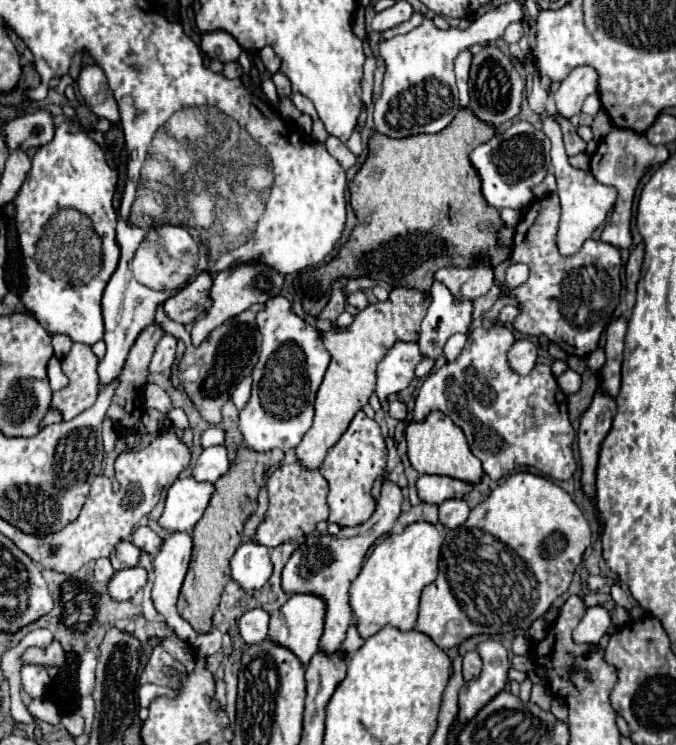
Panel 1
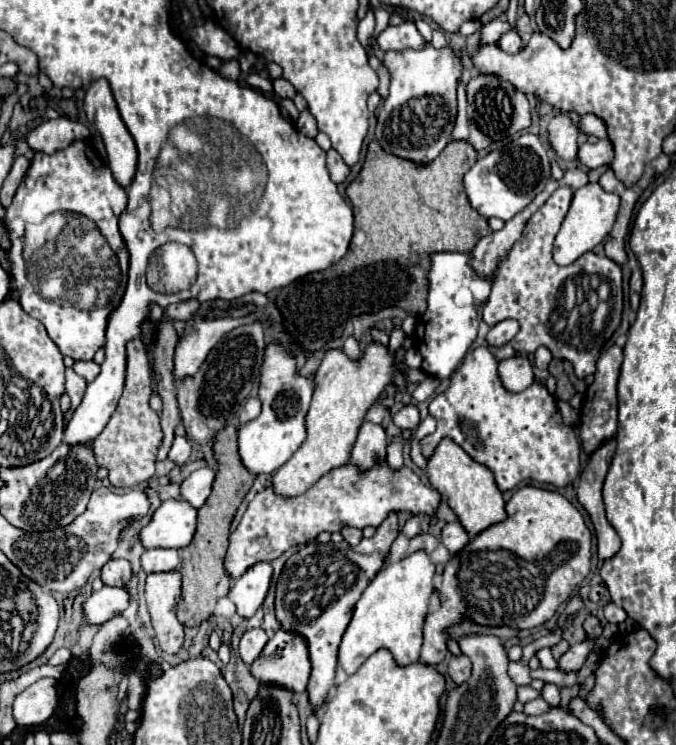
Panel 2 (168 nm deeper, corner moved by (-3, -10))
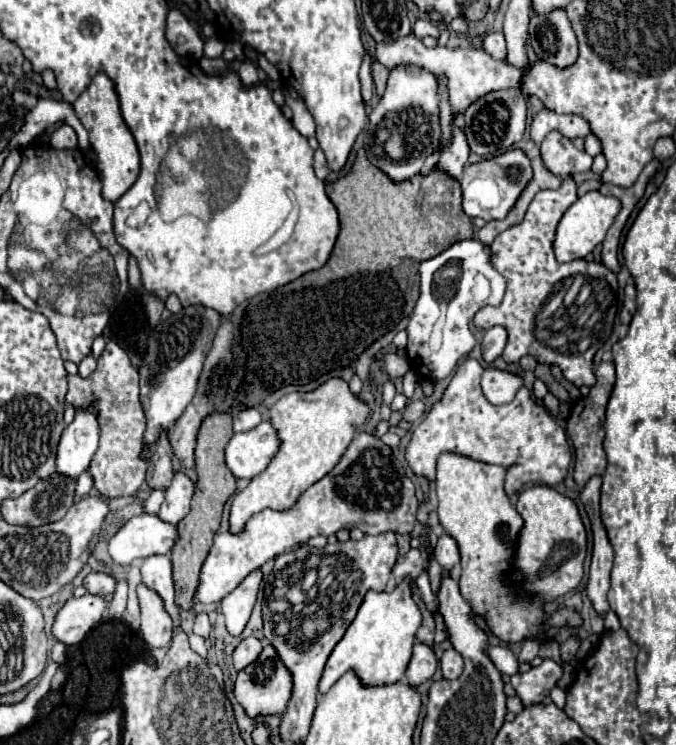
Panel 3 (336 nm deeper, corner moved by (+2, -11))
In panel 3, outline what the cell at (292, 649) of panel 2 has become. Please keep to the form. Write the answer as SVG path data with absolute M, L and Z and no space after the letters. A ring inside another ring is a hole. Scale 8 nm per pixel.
M266 645L260 657L250 663L246 669L238 671L236 683L234 683L234 697L244 707L246 715L252 719L266 717L266 715L282 715L290 701L290 671L282 667L282 661L278 659L274 647Z

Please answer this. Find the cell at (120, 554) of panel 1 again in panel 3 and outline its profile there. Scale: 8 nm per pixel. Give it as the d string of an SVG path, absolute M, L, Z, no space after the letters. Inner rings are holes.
M88 573L82 581L82 585L86 587L88 593L92 595L100 595L100 597L110 597L114 593L116 581L114 577L110 577L108 573Z

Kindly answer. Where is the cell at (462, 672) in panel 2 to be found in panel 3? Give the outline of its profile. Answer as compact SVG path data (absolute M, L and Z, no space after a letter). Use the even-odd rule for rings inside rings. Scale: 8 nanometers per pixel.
M446 649L440 659L440 669L442 669L444 679L458 679L464 669L462 655L456 649Z

